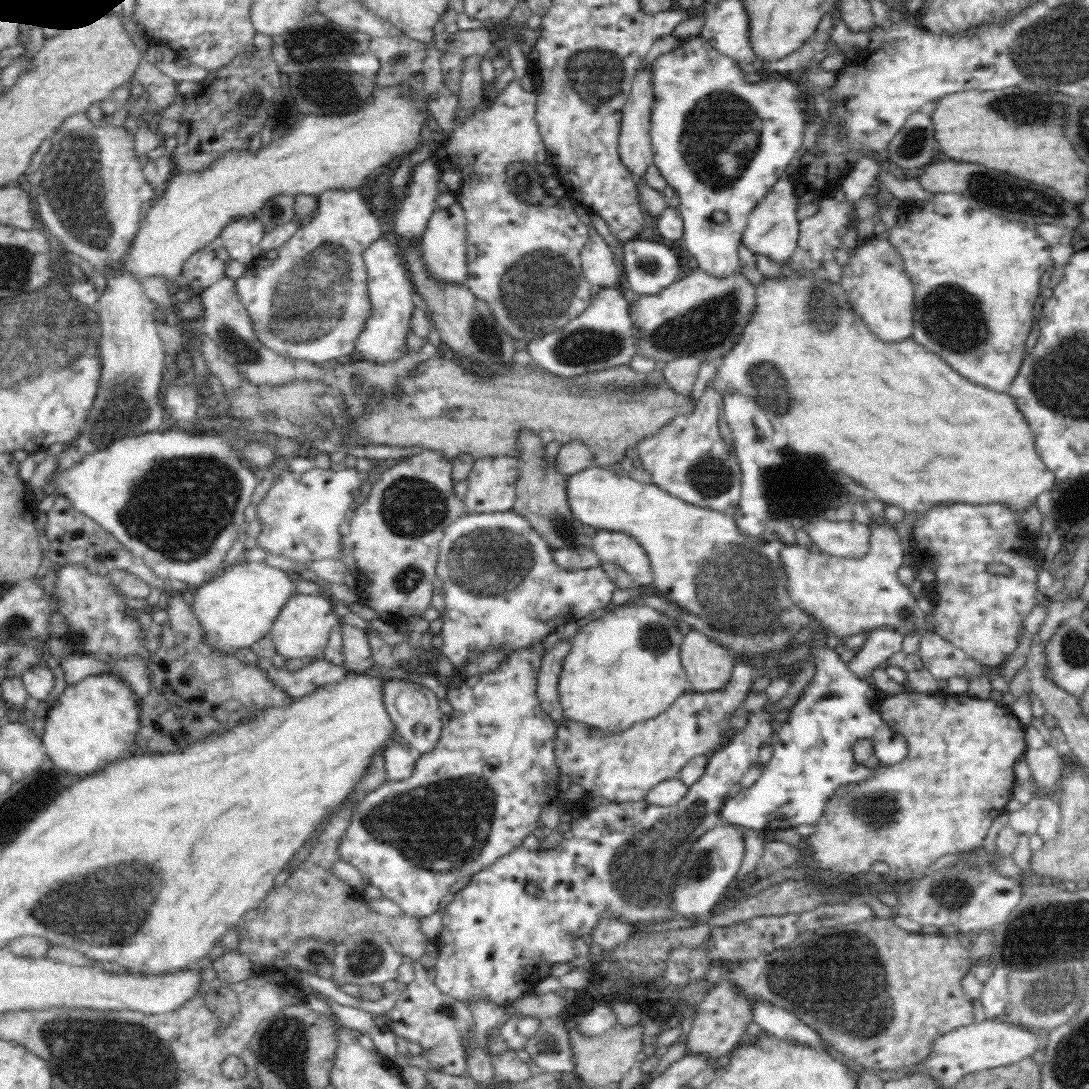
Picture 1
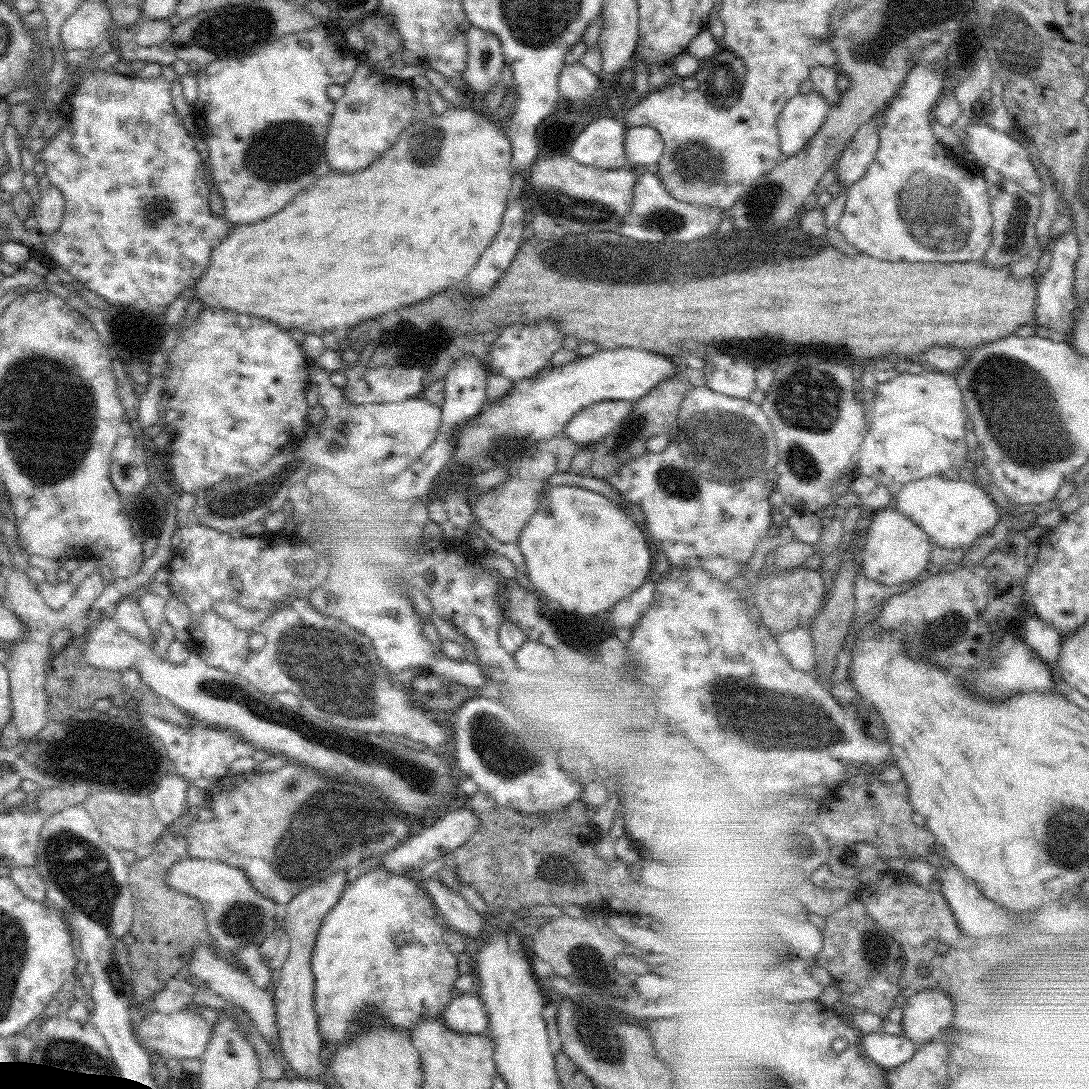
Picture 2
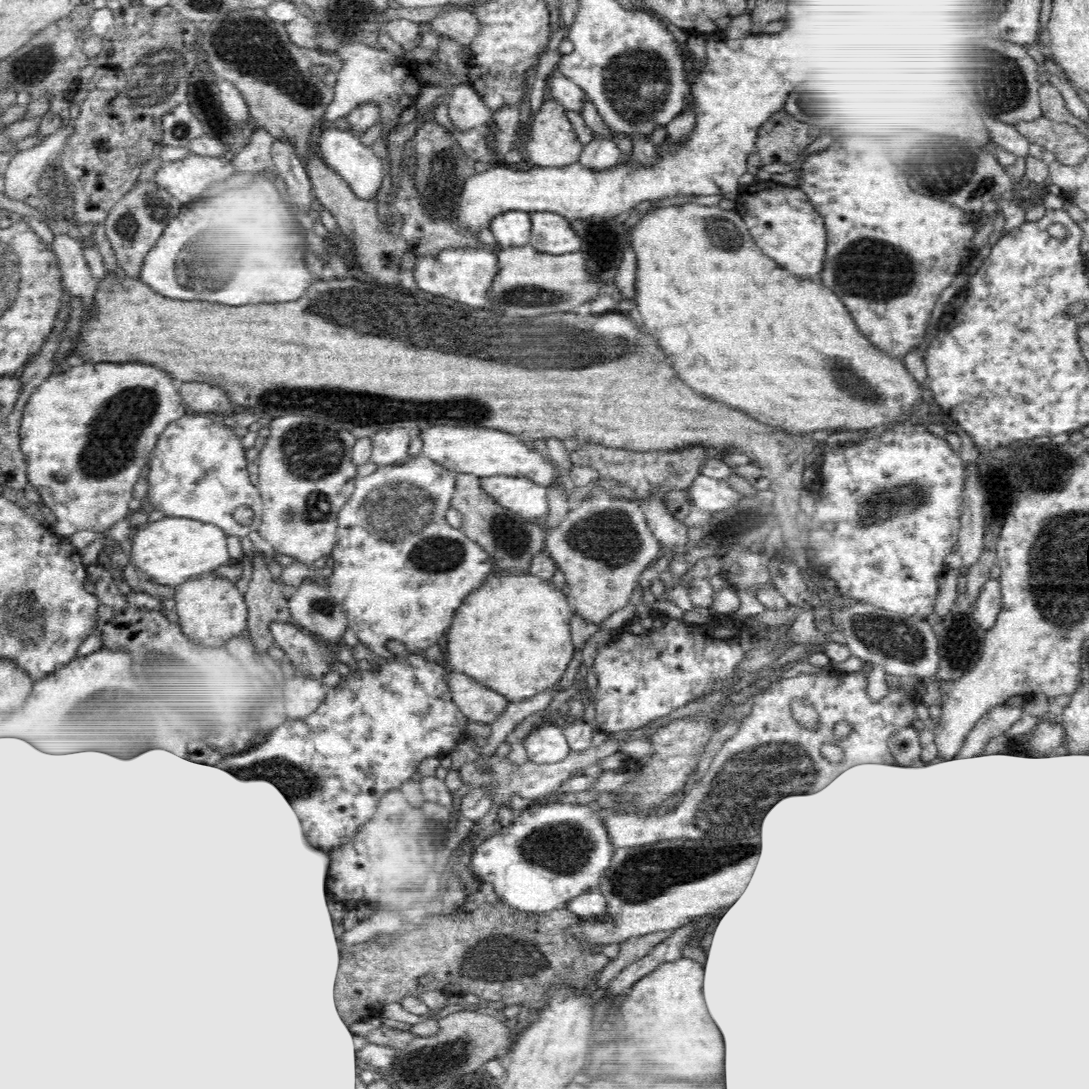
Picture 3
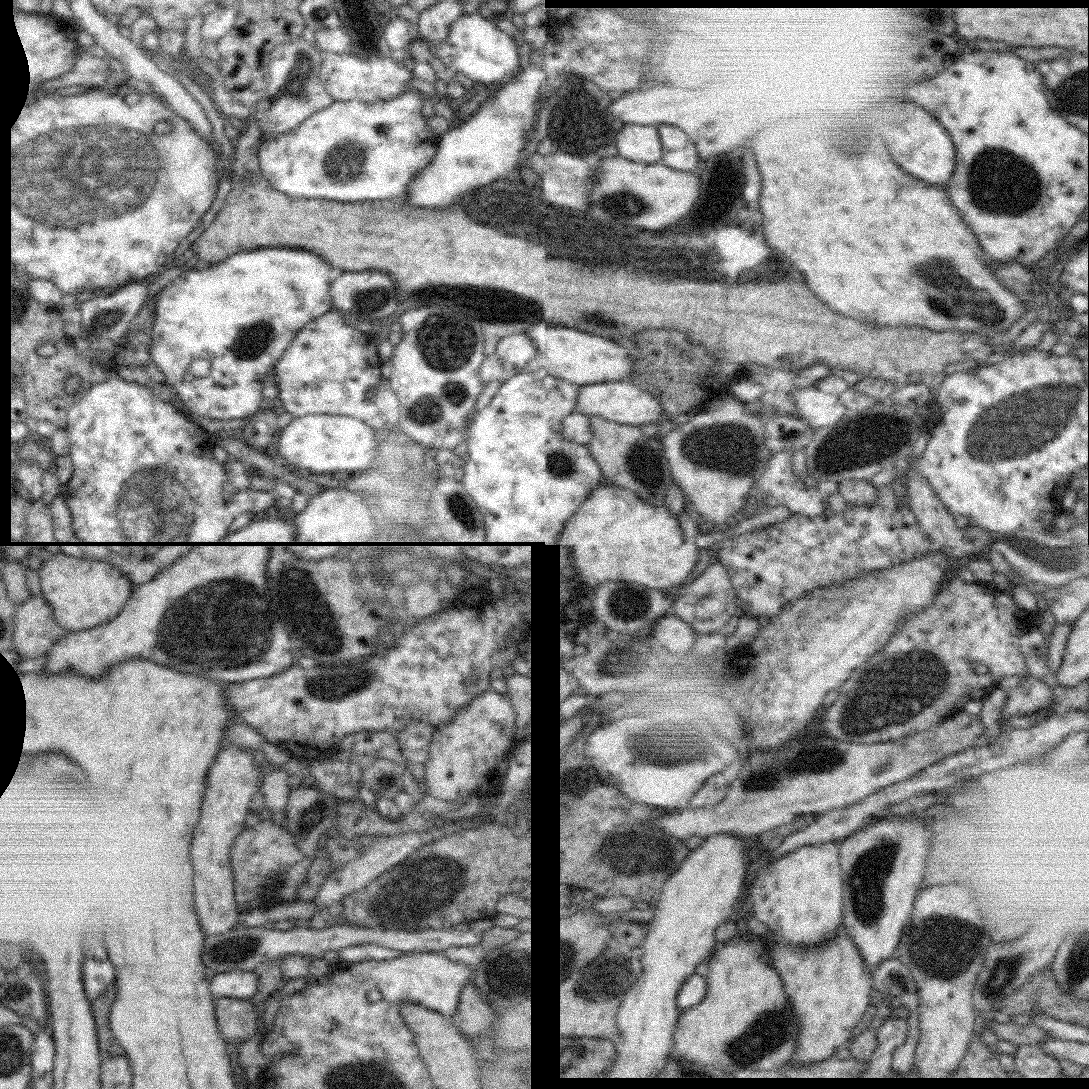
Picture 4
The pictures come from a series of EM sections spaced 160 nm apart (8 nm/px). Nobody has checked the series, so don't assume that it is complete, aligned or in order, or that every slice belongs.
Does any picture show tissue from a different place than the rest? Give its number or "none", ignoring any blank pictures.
none

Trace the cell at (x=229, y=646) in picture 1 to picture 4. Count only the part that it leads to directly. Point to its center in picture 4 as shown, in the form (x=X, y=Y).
(x=326, y=443)

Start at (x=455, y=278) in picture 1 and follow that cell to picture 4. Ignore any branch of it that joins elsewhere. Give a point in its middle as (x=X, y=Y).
(x=474, y=47)

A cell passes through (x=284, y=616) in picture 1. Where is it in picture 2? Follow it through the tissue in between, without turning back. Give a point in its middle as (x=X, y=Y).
(x=896, y=552)

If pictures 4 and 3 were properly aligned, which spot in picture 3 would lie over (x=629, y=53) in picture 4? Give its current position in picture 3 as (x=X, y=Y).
(x=497, y=142)

